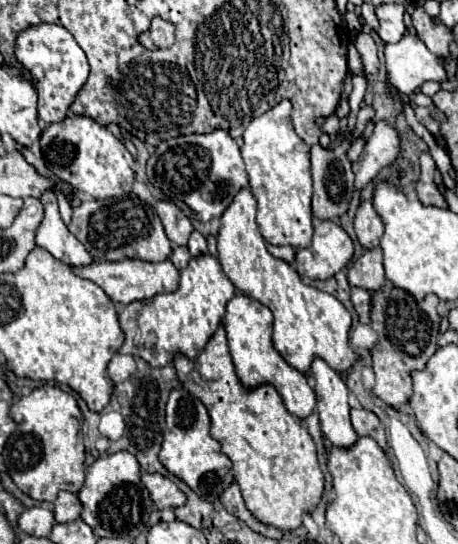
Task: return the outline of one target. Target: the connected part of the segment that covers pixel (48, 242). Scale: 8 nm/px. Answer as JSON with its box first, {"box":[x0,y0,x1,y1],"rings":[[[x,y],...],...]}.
{"box":[36,191,94,267],"rings":[[[46,191],[40,201],[44,203],[44,221],[38,229],[36,243],[38,247],[46,249],[54,259],[70,265],[70,267],[86,267],[86,263],[94,263],[94,257],[82,247],[82,243],[66,229],[64,221],[58,213],[56,195],[52,191]]]}

